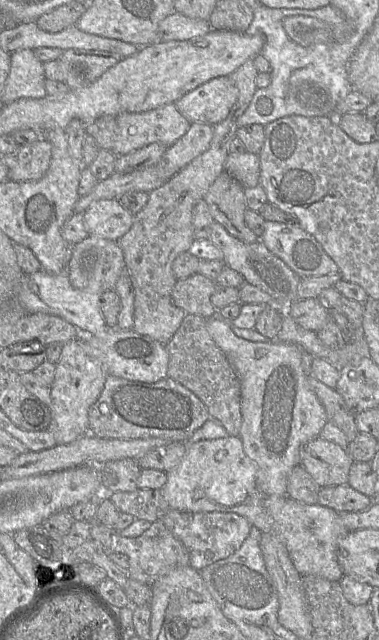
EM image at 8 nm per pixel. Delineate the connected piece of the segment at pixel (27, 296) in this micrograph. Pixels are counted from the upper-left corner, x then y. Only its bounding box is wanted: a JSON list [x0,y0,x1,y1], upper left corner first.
[18,269,114,337]

